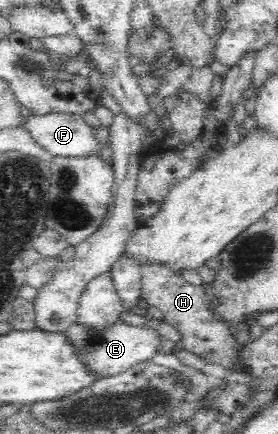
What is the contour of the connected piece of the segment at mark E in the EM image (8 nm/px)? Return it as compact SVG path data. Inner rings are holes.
M117 321L109 328L95 331L93 328L73 323L65 332L72 342L75 351L81 355L81 361L87 363L87 367L104 377L120 374L129 370L135 364L149 361L161 351L161 335L155 329L144 328L143 325L133 326Z

